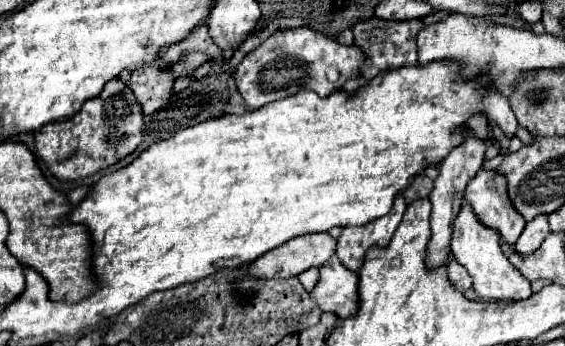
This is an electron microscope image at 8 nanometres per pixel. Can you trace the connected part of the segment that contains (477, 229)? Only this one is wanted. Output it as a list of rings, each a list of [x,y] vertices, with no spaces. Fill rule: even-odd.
[[[467,203],[461,205],[461,211],[455,219],[455,231],[451,239],[451,249],[453,249],[453,259],[463,265],[469,275],[473,277],[473,289],[481,299],[493,299],[493,301],[521,301],[533,295],[531,283],[513,269],[509,259],[501,251],[501,239],[497,231],[485,227],[479,223],[475,213],[469,209]]]

